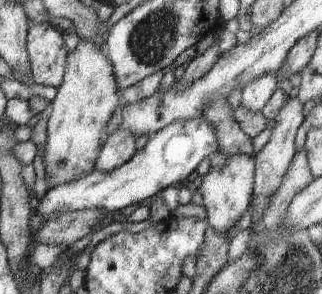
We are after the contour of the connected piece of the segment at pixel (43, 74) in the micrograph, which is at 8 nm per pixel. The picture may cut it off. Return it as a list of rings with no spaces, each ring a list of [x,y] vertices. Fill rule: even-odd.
[[[30,22],[27,32],[27,55],[31,79],[37,85],[58,89],[67,67],[63,34],[49,22]]]

